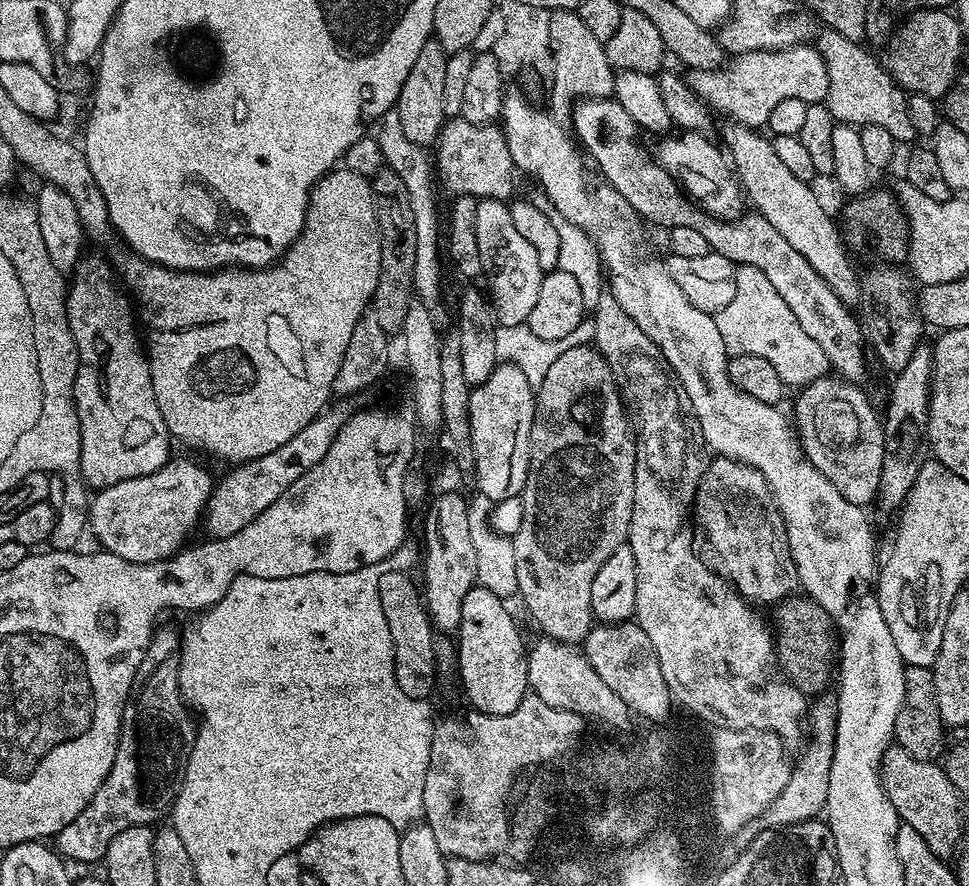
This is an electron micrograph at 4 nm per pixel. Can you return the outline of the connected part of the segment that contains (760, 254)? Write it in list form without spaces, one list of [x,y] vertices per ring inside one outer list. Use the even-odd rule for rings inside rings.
[[[614,98],[577,100],[572,106],[570,128],[579,147],[590,158],[592,155],[600,167],[604,175],[601,177],[610,187],[618,190],[626,202],[630,202],[641,221],[661,224],[664,230],[671,230],[674,226],[694,226],[698,234],[704,235],[711,251],[722,254],[722,258],[730,258],[737,266],[749,264],[762,270],[762,274],[770,278],[774,290],[782,294],[786,306],[794,310],[794,318],[798,318],[802,330],[806,330],[806,334],[810,334],[810,338],[822,346],[831,371],[845,380],[862,381],[868,372],[864,365],[866,339],[853,309],[840,300],[818,270],[814,270],[814,266],[810,266],[810,262],[798,250],[794,250],[794,246],[790,246],[790,242],[786,242],[786,238],[782,238],[782,234],[778,234],[778,230],[774,230],[766,218],[755,210],[748,210],[735,220],[718,220],[698,210],[676,179],[640,145],[641,127]]]

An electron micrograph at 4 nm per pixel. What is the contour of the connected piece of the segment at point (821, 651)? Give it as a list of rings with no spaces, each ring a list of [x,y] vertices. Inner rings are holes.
[[[793,594],[788,597],[787,600],[775,605],[774,612],[776,612],[776,624],[780,627],[780,640],[778,636],[778,643],[775,645],[774,648],[774,656],[775,659],[778,661],[780,659],[780,664],[784,667],[783,675],[786,677],[789,684],[793,684],[799,692],[803,692],[805,697],[808,698],[815,698],[821,694],[827,693],[829,691],[828,683],[833,683],[834,680],[834,636],[832,640],[832,632],[834,633],[834,624],[833,621],[830,619],[828,612],[820,605],[820,603],[811,596],[807,594]]]

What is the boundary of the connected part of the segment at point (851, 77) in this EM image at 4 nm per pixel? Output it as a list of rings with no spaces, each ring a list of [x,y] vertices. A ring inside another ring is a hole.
[[[826,28],[822,34],[819,33],[820,44],[818,51],[822,62],[826,62],[826,78],[828,79],[828,99],[826,101],[833,121],[841,124],[850,124],[853,126],[863,126],[873,124],[874,126],[883,126],[886,131],[892,135],[897,142],[904,140],[917,139],[916,130],[910,122],[910,110],[908,109],[909,93],[905,92],[892,75],[886,71],[883,63],[878,64],[874,57],[870,56],[863,43],[846,38],[837,31]]]

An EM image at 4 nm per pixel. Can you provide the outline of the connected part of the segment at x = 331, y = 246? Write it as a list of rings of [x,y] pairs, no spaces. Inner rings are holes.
[[[343,166],[333,168],[317,184],[313,184],[312,191],[308,193],[308,208],[304,211],[302,230],[295,242],[288,247],[287,252],[271,268],[250,269],[229,266],[207,274],[176,272],[173,268],[152,264],[131,250],[123,251],[117,254],[116,260],[114,259],[114,268],[138,309],[138,320],[146,337],[146,355],[150,366],[150,378],[154,386],[154,398],[158,398],[158,410],[162,410],[162,418],[166,422],[169,433],[177,441],[185,440],[186,443],[193,444],[196,448],[205,448],[206,451],[213,452],[224,460],[232,460],[233,465],[243,464],[245,460],[262,458],[262,454],[270,454],[270,450],[278,450],[278,446],[286,446],[286,442],[290,442],[290,438],[294,438],[298,430],[302,430],[325,411],[329,403],[327,400],[333,399],[334,396],[332,391],[334,378],[338,378],[338,366],[342,366],[342,358],[346,354],[350,334],[354,334],[354,326],[358,326],[358,318],[362,318],[369,307],[374,290],[378,286],[378,270],[382,266],[380,231],[376,221],[374,194],[369,177]]]

